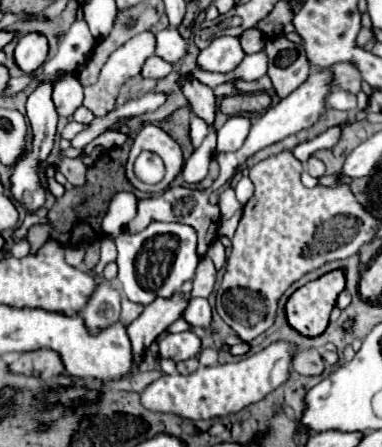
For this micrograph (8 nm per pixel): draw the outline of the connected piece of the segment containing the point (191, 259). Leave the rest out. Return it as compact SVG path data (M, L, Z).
M155 221L141 233L121 233L115 239L115 245L119 249L117 279L121 281L125 295L141 305L149 305L155 297L171 297L183 287L183 283L187 283L195 275L199 263L197 233L191 225L183 223Z

